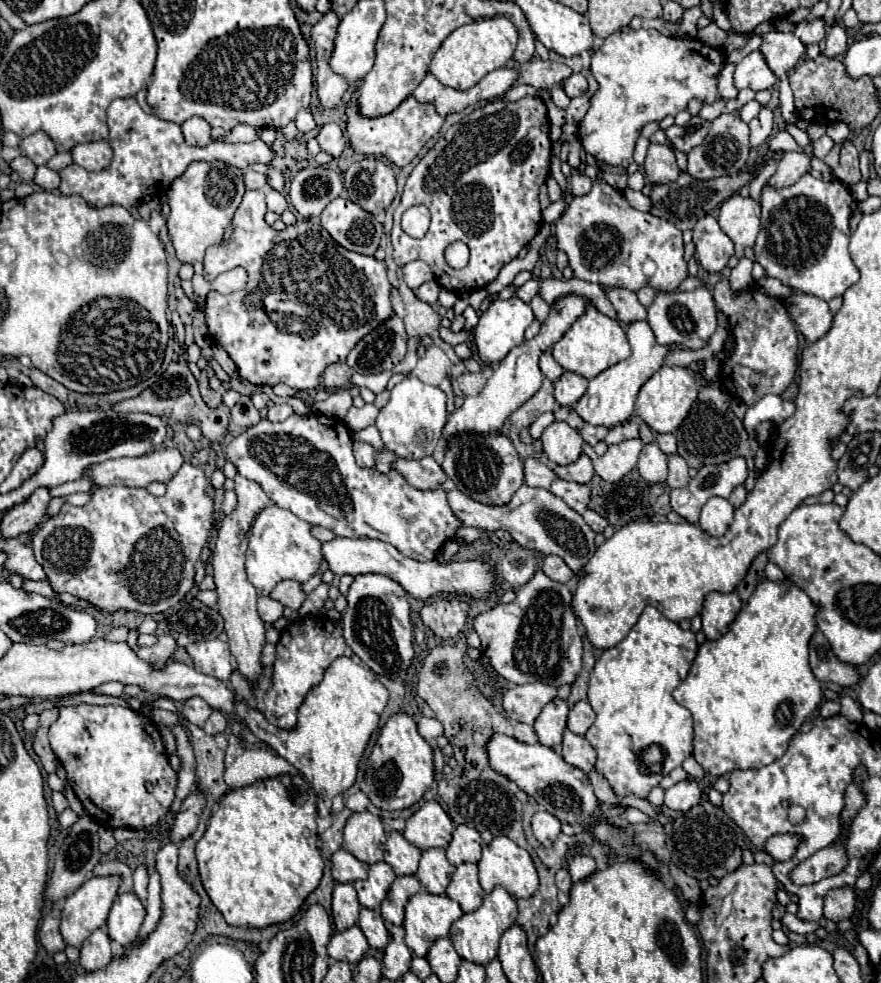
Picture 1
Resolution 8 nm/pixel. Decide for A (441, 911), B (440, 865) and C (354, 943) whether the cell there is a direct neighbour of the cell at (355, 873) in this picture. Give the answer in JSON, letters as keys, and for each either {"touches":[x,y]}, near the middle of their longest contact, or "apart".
{"A":"apart","B":"apart","C":"apart"}

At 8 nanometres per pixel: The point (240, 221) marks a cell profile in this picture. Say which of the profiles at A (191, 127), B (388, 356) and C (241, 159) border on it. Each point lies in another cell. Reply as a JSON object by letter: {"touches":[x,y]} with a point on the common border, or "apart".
{"A":"apart","B":{"touches":[365,335]},"C":"apart"}

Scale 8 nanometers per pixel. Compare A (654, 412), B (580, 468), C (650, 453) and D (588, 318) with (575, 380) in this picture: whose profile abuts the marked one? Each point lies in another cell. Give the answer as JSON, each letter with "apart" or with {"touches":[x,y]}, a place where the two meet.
{"A":"apart","B":"apart","C":"apart","D":{"touches":[577,374]}}

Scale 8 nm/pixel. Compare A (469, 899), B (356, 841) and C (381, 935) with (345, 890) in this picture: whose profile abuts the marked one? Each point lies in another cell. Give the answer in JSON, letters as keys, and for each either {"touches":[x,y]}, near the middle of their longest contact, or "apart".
{"A":"apart","B":"apart","C":{"touches":[358,915]}}

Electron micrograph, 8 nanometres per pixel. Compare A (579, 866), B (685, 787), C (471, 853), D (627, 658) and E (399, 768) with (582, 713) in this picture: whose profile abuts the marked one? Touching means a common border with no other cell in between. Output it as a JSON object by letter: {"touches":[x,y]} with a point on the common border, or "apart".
{"A":"apart","B":"apart","C":"apart","D":{"touches":[594,715]},"E":"apart"}

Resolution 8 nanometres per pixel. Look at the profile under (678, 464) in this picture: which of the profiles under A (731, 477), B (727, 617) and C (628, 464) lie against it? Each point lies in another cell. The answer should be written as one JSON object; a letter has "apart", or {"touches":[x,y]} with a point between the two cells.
{"A":{"touches":[680,487]},"B":"apart","C":"apart"}

